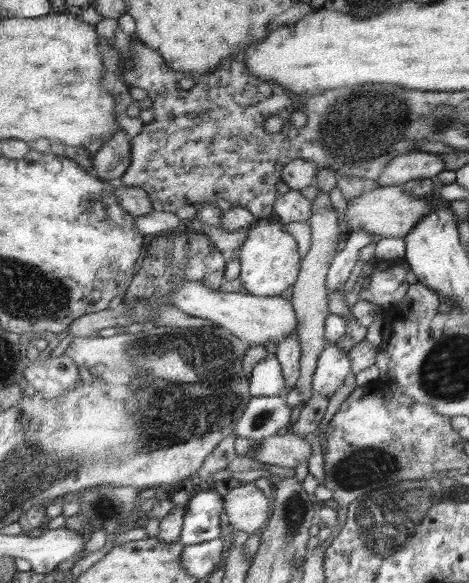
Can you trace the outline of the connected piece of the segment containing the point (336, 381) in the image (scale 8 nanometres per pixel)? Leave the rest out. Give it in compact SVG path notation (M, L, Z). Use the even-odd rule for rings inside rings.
M330 343L318 359L314 372L314 393L327 392L330 396L344 383L351 372L351 359L336 343Z

